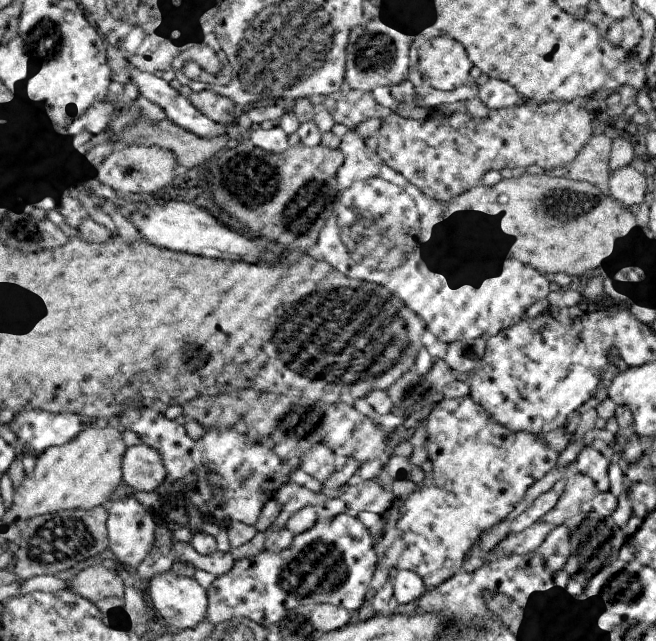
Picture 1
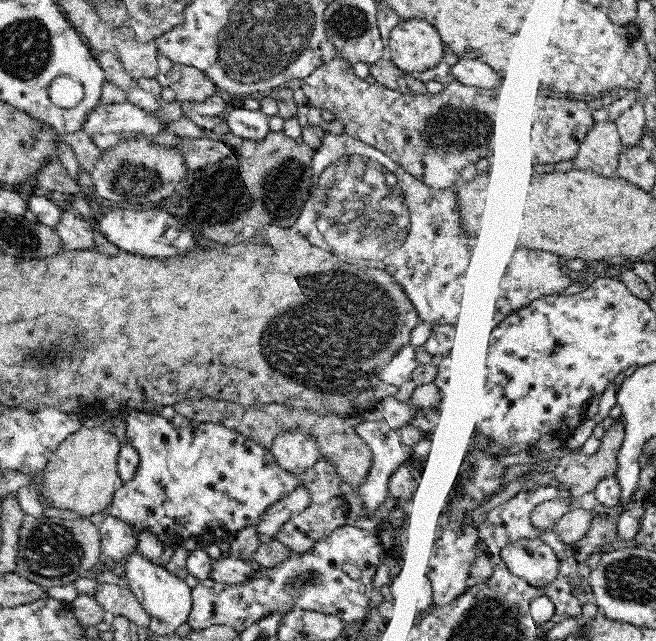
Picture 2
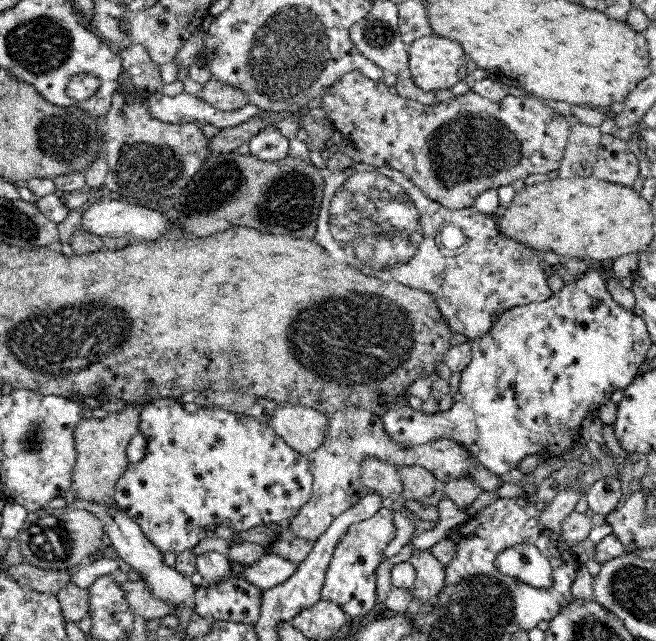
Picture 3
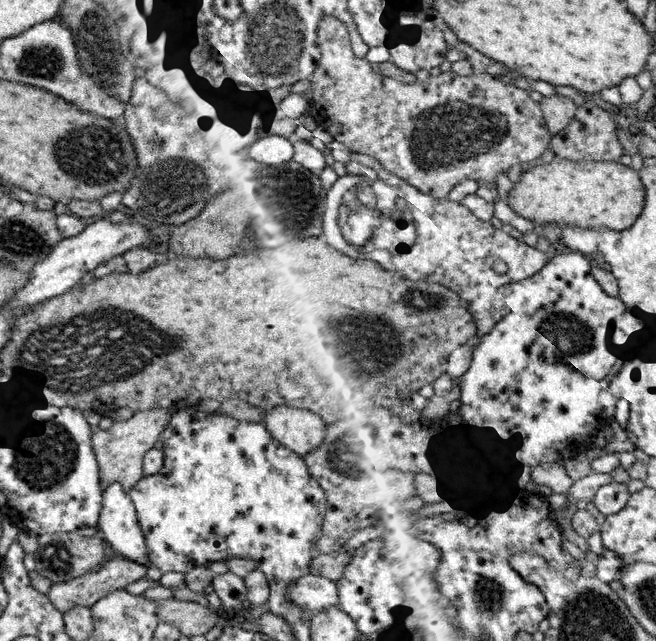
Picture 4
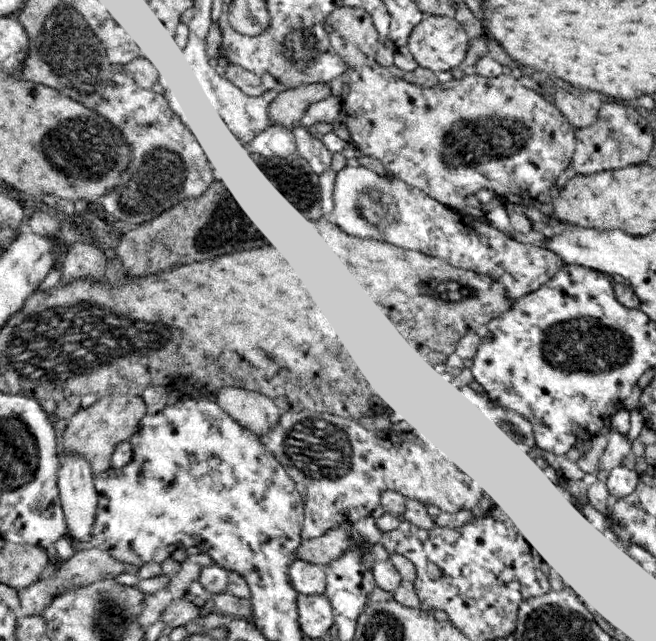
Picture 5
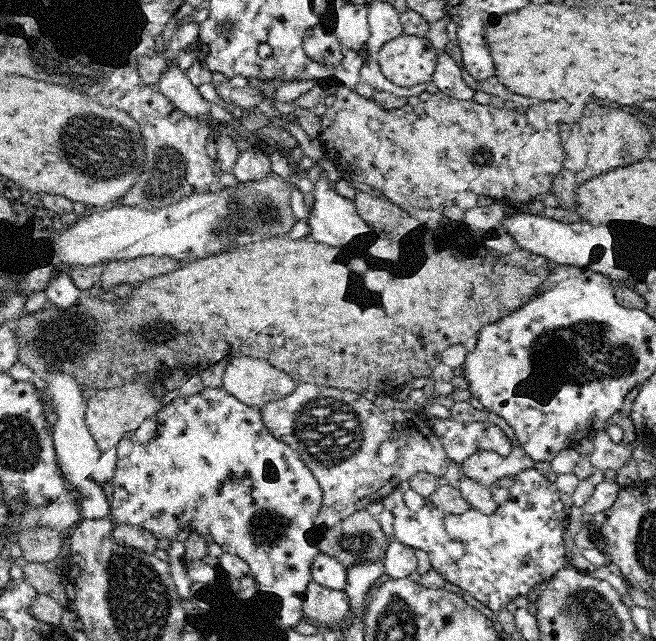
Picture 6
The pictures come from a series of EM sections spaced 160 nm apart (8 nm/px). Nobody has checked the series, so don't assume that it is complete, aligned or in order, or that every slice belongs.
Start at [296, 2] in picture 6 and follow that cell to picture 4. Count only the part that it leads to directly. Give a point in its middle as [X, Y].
[273, 46]

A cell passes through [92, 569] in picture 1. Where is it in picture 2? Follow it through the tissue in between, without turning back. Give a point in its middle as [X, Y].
[119, 602]

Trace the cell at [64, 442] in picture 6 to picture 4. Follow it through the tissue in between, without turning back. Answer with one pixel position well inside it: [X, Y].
[120, 524]

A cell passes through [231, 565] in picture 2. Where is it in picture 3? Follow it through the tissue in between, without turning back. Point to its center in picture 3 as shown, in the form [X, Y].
[270, 571]

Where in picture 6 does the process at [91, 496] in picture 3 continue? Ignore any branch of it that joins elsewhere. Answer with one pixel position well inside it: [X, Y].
[111, 414]

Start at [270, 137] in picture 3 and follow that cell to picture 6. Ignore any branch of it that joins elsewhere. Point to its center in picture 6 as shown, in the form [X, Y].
[250, 165]

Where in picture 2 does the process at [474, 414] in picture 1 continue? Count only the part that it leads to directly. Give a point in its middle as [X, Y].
[443, 551]

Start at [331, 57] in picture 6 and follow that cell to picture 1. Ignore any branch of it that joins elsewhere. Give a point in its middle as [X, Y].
[442, 158]

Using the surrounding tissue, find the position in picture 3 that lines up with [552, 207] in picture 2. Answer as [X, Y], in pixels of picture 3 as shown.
[538, 214]

